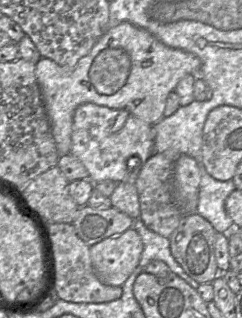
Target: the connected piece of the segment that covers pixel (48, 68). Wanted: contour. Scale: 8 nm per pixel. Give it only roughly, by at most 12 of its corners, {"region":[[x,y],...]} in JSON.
{"region":[[122,22],[35,64],[60,156],[93,103],[154,125],[200,58]]}

